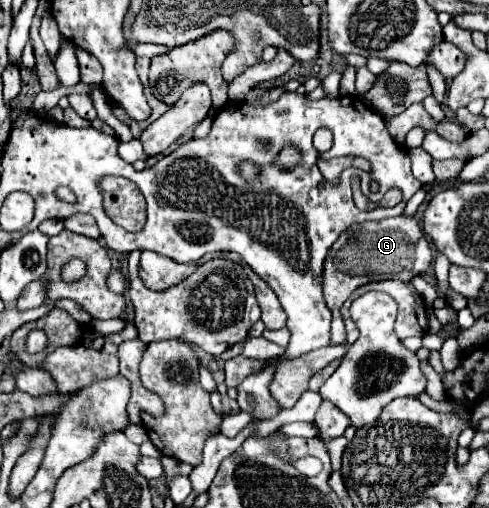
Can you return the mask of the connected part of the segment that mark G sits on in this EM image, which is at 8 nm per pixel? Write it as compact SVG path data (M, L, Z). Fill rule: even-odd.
M385 218L379 222L353 224L351 230L341 234L331 246L323 266L323 296L325 304L333 314L331 322L331 344L345 344L345 326L341 324L339 308L351 296L351 292L367 282L375 280L411 280L425 272L431 264L431 248L425 234L415 218Z

